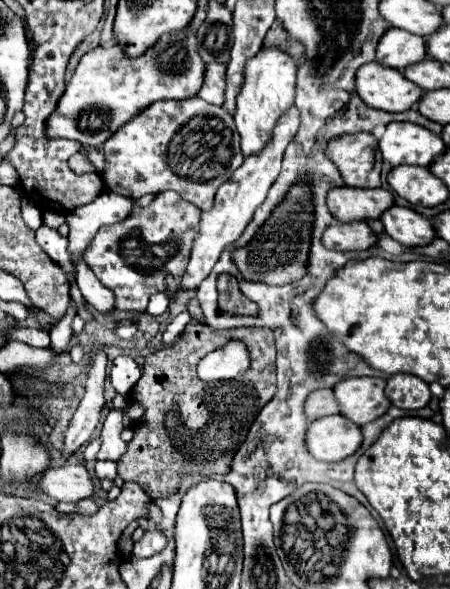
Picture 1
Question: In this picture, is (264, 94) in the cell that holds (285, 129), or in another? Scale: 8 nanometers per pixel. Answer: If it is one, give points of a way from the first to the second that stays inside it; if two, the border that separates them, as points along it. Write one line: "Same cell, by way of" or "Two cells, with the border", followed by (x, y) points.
Two cells, with the border (245, 157), (260, 153), (260, 150), (268, 145), (268, 142), (272, 139), (274, 126), (278, 123), (280, 116), (290, 106), (294, 105)

